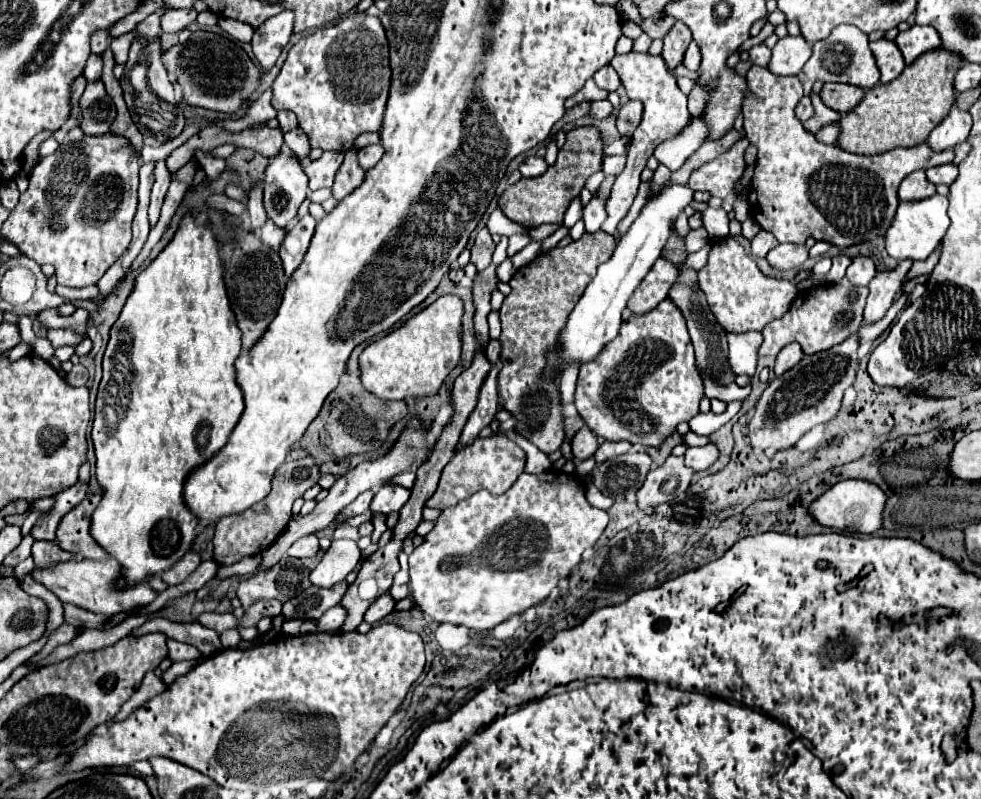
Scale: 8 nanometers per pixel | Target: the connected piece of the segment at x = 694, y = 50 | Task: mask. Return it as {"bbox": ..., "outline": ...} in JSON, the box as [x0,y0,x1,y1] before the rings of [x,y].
{"bbox":[684,41,702,71],"outline":[[[696,41],[690,43],[686,55],[684,55],[684,67],[696,71],[700,67],[700,61],[702,61],[702,55],[700,55],[700,47],[696,45]]]}

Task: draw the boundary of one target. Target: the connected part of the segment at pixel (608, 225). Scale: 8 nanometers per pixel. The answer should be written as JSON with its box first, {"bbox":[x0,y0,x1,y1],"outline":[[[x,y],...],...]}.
{"bbox":[602,53,690,235],"outline":[[[626,53],[626,55],[616,55],[610,65],[616,69],[622,85],[626,87],[626,93],[630,99],[638,99],[644,103],[644,115],[640,125],[636,127],[636,131],[630,137],[630,147],[628,147],[628,161],[624,171],[616,177],[616,183],[612,187],[612,195],[606,203],[606,221],[602,223],[602,231],[606,231],[608,235],[616,235],[616,225],[618,221],[626,215],[626,211],[630,209],[636,193],[638,193],[638,185],[640,185],[640,173],[646,167],[646,161],[652,157],[654,149],[666,141],[676,137],[690,121],[690,113],[688,113],[688,97],[678,89],[676,85],[676,77],[668,75],[668,69],[664,67],[664,61],[660,57],[652,57],[648,53]]]}

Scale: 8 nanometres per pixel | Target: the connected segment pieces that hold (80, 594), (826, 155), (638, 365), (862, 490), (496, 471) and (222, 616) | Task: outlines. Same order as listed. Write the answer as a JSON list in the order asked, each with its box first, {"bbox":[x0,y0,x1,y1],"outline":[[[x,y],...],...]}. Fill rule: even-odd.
[{"bbox":[30,559,156,615],"outline":[[[70,559],[64,563],[56,563],[54,567],[38,569],[34,567],[30,575],[42,583],[46,589],[50,589],[62,603],[72,603],[76,607],[82,607],[92,613],[102,613],[102,615],[116,615],[122,611],[130,611],[140,605],[148,605],[156,599],[156,591],[152,591],[150,585],[136,585],[132,589],[120,591],[116,589],[116,581],[120,577],[120,565],[114,559],[104,559],[104,561],[92,561],[92,559]]]},{"bbox":[742,65,954,249],"outline":[[[752,65],[746,73],[746,93],[742,101],[744,135],[752,145],[758,147],[758,161],[748,193],[748,203],[752,209],[752,219],[764,231],[770,231],[780,243],[804,243],[812,235],[816,241],[824,239],[840,249],[846,249],[850,245],[882,237],[898,207],[896,191],[900,181],[912,171],[952,163],[954,159],[954,149],[932,151],[926,141],[910,149],[890,149],[872,157],[854,155],[840,147],[818,143],[794,115],[794,107],[802,95],[802,83],[798,77],[770,75],[768,69],[756,65]]]},{"bbox":[574,299,704,447],"outline":[[[664,299],[656,309],[644,315],[634,315],[628,321],[622,321],[620,333],[612,339],[596,359],[580,367],[578,385],[574,393],[574,405],[584,419],[584,423],[598,437],[606,441],[630,441],[646,447],[660,445],[668,435],[676,431],[680,421],[690,421],[698,413],[698,403],[704,397],[704,385],[696,371],[696,359],[686,331],[684,315],[670,301]]]},{"bbox":[808,479,884,533],"outline":[[[848,479],[840,481],[834,487],[830,487],[824,495],[814,499],[808,507],[808,513],[812,519],[824,527],[842,529],[848,533],[874,533],[882,525],[882,509],[884,509],[884,491],[876,487],[874,483],[860,481],[860,479]]]},{"bbox":[426,421,526,511],"outline":[[[494,421],[492,425],[492,435],[486,439],[476,439],[476,443],[466,445],[464,449],[460,449],[450,463],[444,467],[438,489],[434,491],[434,495],[426,501],[426,507],[444,511],[452,505],[456,505],[458,501],[462,501],[464,497],[480,491],[480,489],[488,489],[494,495],[500,495],[504,491],[508,491],[508,487],[512,487],[512,483],[518,479],[518,475],[524,471],[526,465],[526,453],[514,443],[510,441],[504,431],[500,431],[498,423]]]},{"bbox":[198,613,238,633],"outline":[[[202,613],[198,617],[198,623],[202,627],[214,629],[216,633],[222,633],[224,629],[230,629],[230,627],[238,627],[238,619],[232,613]]]}]

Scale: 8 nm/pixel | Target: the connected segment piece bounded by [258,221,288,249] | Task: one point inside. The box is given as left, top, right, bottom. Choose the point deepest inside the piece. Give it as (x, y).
(268, 234)

